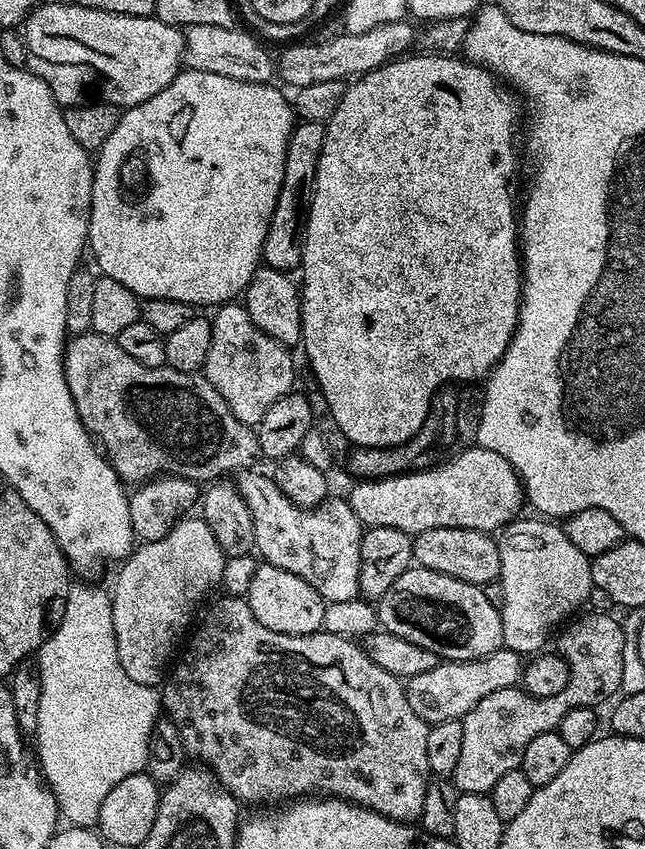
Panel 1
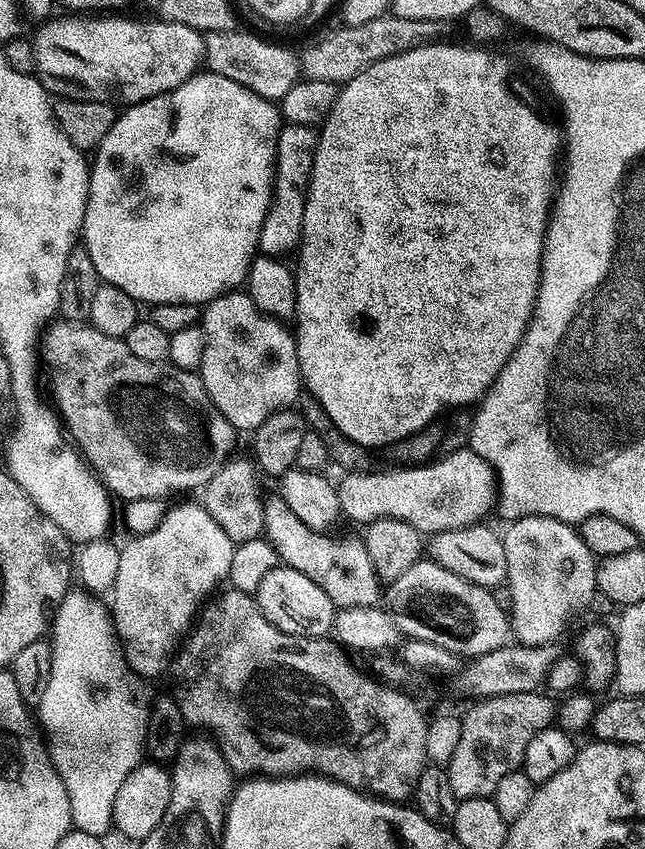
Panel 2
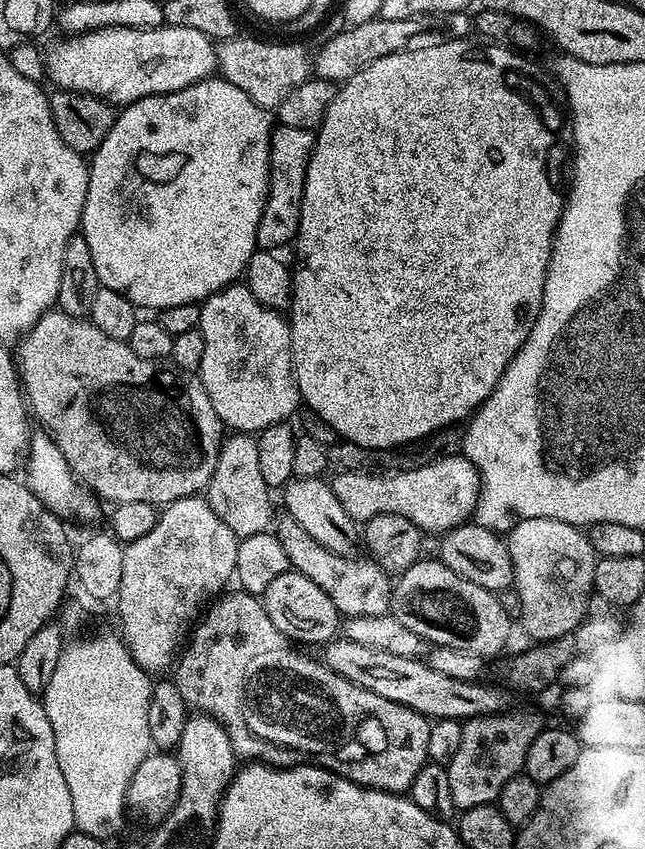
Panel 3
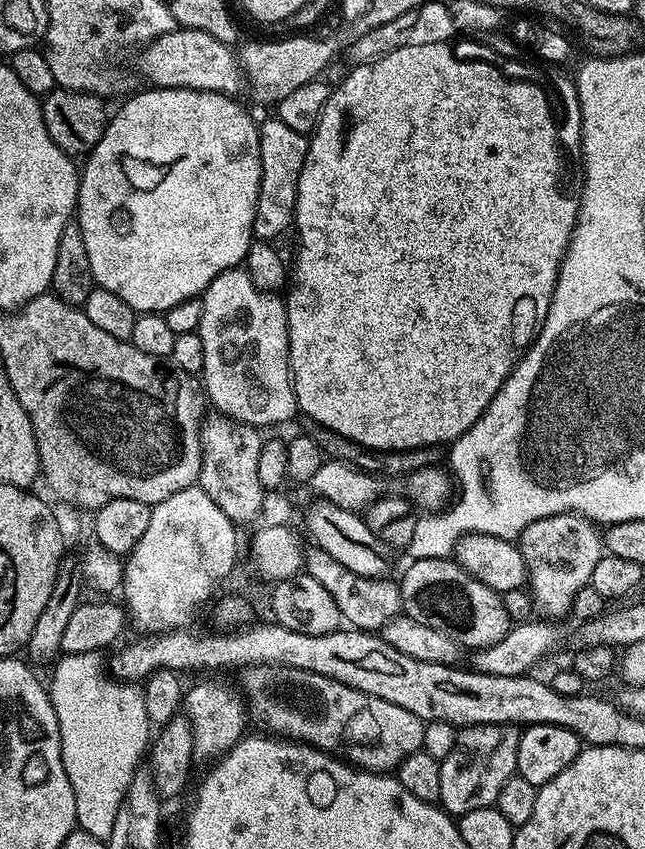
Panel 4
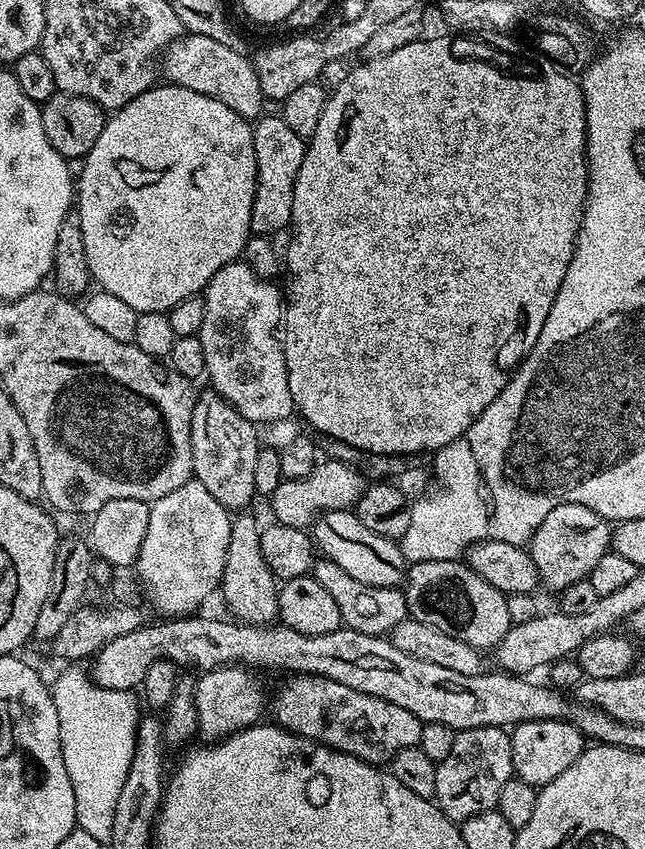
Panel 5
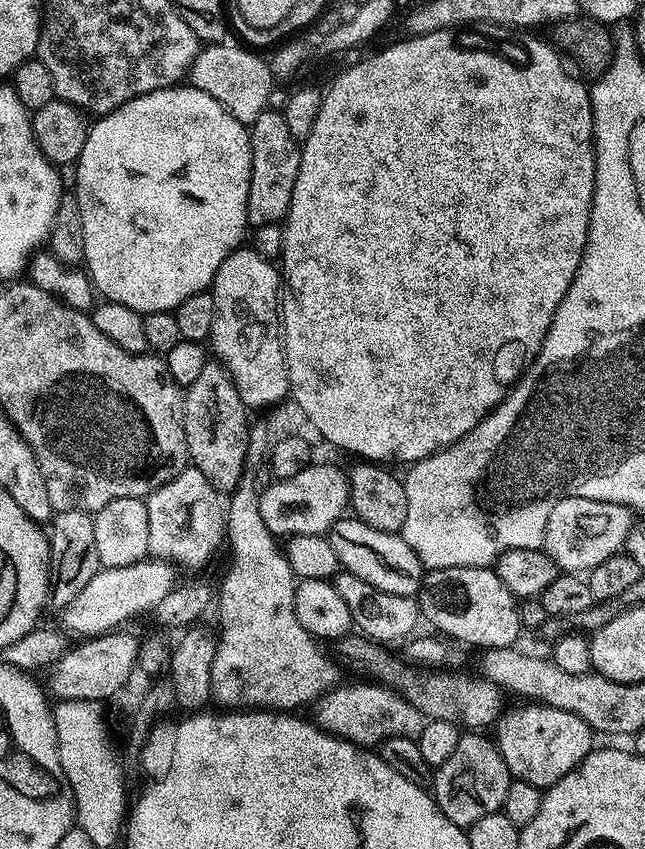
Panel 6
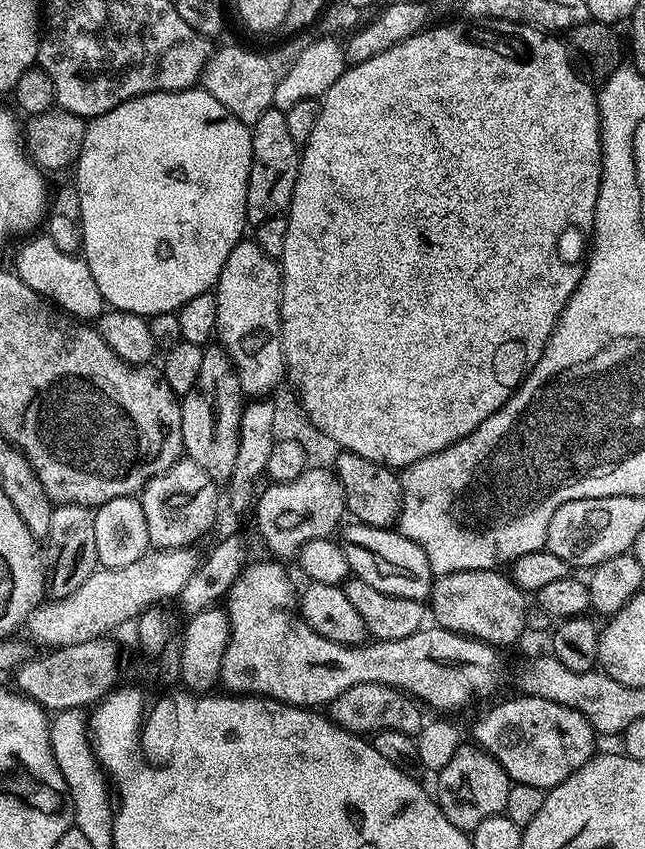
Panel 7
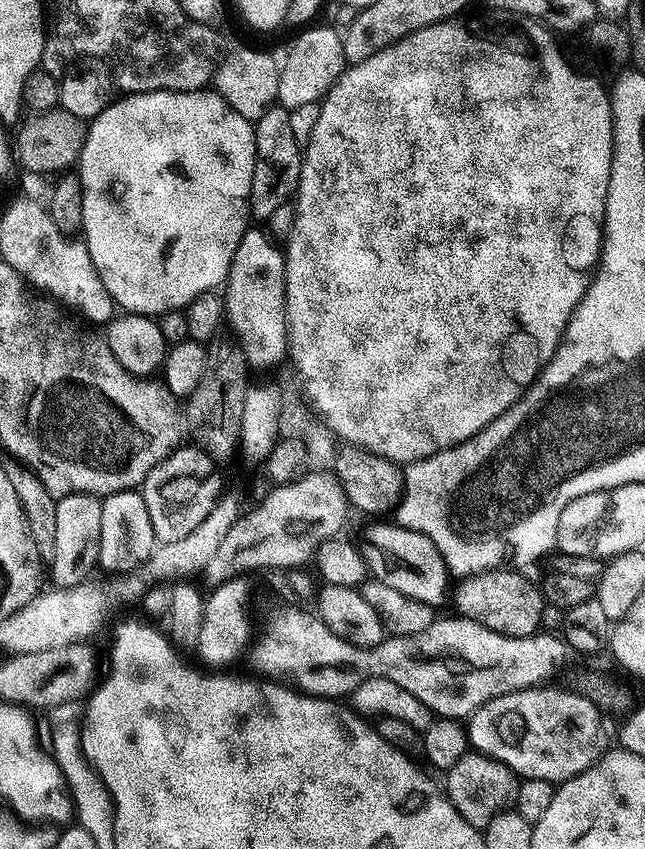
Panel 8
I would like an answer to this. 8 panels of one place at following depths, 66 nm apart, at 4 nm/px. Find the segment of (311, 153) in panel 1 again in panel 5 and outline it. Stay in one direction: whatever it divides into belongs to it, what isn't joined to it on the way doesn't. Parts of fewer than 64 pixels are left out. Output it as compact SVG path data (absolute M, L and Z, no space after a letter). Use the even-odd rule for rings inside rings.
M264 114L252 124L252 137L254 138L254 154L256 155L256 189L254 202L250 210L250 226L257 236L275 237L275 232L280 232L289 227L294 214L294 182L298 178L298 170L302 170L302 158L306 147L305 137L294 134L290 126L278 114Z

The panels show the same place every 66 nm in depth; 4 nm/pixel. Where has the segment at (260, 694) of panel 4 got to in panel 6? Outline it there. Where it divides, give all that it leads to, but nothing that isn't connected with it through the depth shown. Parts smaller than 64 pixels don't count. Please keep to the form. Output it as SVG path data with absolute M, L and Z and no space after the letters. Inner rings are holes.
M376 682L360 683L364 684L341 683L315 701L311 719L316 727L361 746L379 746L386 740L415 738L422 734L426 718L410 701L391 687Z

